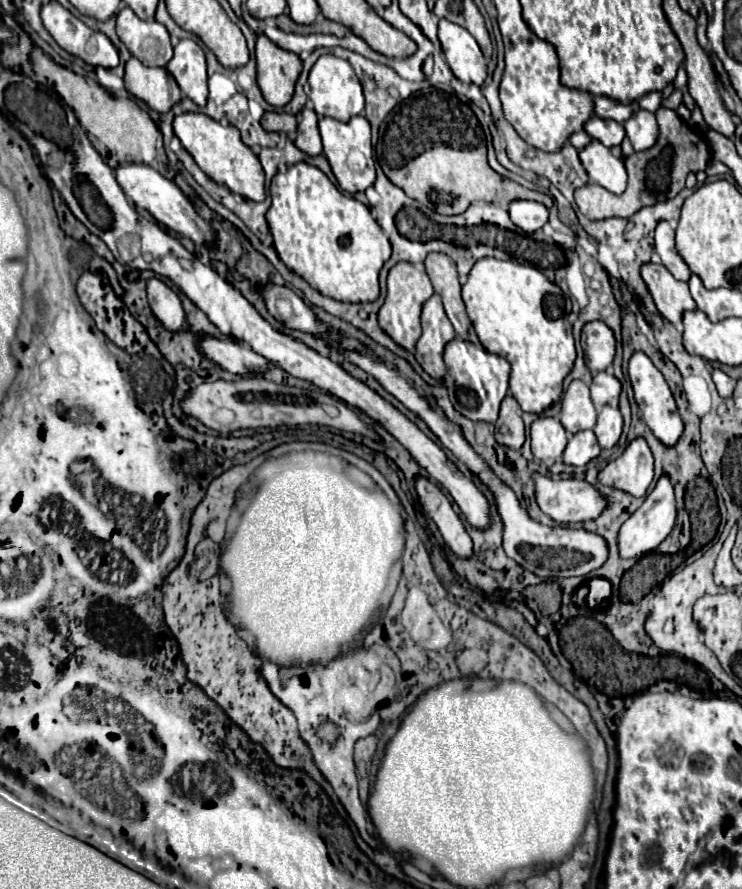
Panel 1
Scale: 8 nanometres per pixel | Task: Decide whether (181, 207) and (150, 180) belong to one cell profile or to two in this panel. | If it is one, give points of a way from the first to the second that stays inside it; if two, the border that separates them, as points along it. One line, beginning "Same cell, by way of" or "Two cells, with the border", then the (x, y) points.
Same cell, by way of (167, 196)

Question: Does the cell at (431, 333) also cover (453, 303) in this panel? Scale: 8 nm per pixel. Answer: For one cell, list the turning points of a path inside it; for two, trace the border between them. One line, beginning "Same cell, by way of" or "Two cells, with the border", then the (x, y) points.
Two cells, with the border (435, 292), (442, 298), (442, 303), (446, 315), (448, 316), (450, 323), (452, 323), (452, 325), (454, 326), (455, 338)

